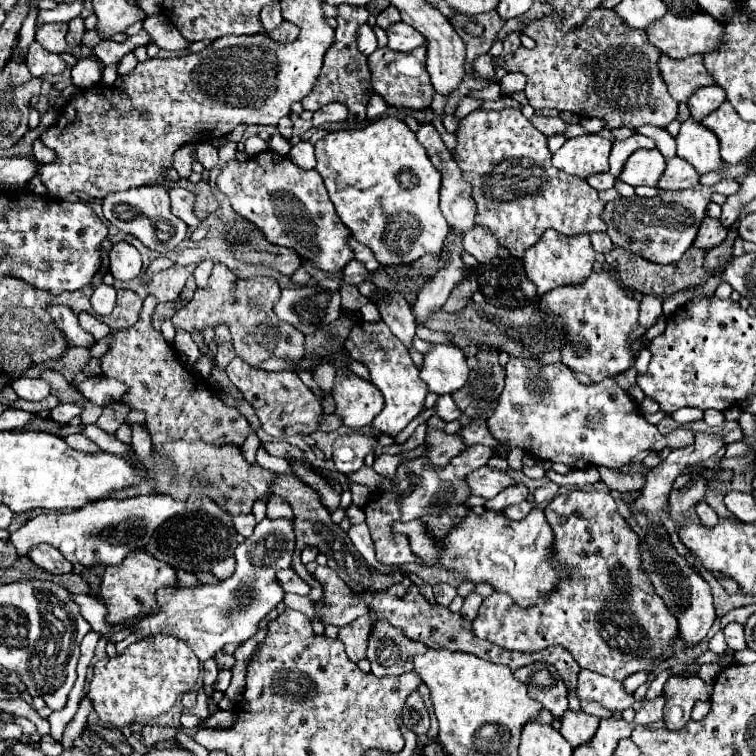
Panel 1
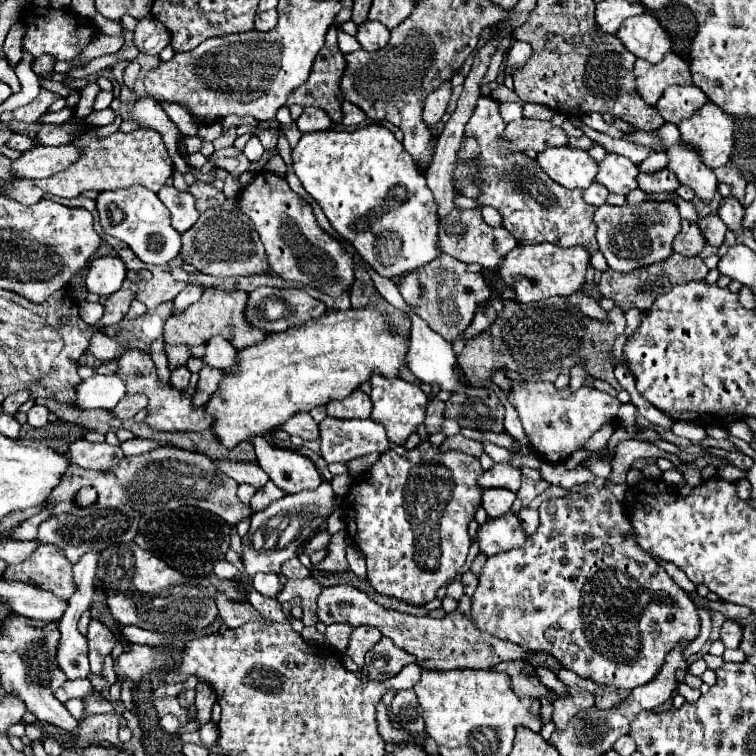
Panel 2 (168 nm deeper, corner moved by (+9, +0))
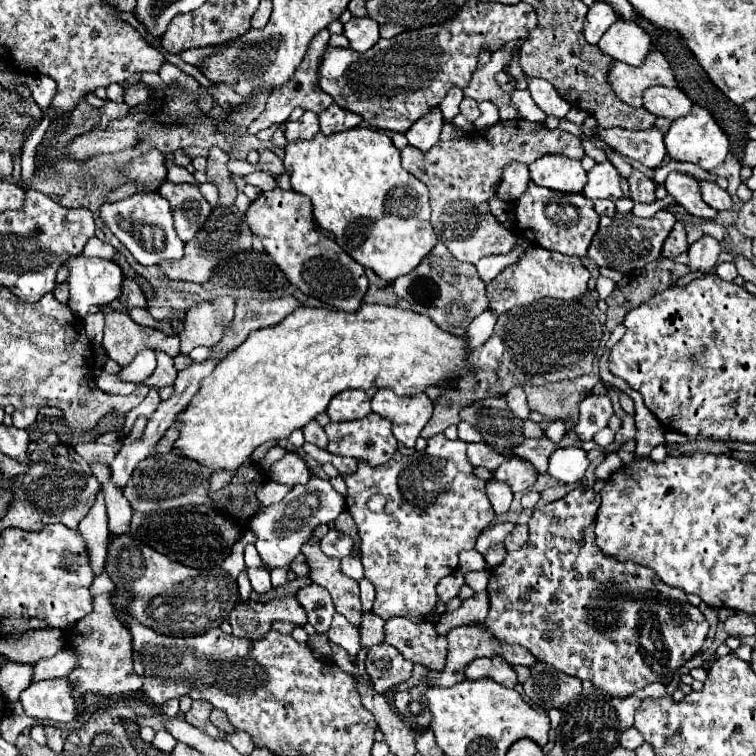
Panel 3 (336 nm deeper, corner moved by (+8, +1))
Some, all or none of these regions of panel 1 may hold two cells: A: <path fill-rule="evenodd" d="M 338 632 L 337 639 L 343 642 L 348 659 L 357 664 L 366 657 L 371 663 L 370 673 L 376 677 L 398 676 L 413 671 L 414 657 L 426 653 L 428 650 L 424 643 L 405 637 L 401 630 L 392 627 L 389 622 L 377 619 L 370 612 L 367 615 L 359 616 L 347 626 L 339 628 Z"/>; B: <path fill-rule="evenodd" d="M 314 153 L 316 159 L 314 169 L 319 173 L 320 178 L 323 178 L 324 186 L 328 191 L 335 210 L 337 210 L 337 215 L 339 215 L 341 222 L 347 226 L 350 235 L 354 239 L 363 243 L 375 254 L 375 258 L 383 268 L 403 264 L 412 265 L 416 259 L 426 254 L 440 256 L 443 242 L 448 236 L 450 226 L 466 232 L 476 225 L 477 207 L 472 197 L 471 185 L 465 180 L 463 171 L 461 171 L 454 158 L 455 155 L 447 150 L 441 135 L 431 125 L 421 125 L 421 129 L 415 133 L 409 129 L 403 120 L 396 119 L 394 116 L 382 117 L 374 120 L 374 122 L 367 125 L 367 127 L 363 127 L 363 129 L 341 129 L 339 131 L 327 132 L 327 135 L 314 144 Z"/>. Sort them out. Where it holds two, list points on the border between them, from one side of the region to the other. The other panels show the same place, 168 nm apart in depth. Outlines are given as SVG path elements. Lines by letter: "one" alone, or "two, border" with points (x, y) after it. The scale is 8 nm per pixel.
A: two, border (377, 619), (369, 634), (366, 657)
B: two, border (416, 133), (416, 139), (430, 163), (440, 174), (439, 207), (450, 225)

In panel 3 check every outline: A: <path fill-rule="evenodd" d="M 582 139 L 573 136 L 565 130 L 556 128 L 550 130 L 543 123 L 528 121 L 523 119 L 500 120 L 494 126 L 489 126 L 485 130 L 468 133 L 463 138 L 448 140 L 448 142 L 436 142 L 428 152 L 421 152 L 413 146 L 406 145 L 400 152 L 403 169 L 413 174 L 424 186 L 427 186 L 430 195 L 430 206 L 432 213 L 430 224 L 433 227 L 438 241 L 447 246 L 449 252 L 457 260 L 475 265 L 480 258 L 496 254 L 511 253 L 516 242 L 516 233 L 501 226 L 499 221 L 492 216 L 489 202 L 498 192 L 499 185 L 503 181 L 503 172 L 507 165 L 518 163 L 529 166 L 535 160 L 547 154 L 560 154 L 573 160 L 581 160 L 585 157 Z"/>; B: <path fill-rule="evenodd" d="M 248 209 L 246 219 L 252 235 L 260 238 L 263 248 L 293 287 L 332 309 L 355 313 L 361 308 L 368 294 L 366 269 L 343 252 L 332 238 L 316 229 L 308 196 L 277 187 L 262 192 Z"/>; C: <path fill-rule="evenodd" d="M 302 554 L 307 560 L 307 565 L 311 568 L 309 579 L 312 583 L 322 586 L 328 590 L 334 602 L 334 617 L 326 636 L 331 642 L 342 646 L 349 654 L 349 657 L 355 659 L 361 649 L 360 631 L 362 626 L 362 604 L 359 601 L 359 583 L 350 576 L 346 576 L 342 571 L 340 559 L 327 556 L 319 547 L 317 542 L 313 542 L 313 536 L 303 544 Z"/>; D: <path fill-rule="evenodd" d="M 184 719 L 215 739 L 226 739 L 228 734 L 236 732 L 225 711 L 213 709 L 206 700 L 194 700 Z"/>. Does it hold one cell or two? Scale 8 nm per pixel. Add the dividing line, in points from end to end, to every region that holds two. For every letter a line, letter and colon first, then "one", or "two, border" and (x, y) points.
A: one
B: one
C: two, border (335, 612), (340, 613), (360, 630)
D: two, border (214, 709), (210, 713), (209, 718), (227, 735)

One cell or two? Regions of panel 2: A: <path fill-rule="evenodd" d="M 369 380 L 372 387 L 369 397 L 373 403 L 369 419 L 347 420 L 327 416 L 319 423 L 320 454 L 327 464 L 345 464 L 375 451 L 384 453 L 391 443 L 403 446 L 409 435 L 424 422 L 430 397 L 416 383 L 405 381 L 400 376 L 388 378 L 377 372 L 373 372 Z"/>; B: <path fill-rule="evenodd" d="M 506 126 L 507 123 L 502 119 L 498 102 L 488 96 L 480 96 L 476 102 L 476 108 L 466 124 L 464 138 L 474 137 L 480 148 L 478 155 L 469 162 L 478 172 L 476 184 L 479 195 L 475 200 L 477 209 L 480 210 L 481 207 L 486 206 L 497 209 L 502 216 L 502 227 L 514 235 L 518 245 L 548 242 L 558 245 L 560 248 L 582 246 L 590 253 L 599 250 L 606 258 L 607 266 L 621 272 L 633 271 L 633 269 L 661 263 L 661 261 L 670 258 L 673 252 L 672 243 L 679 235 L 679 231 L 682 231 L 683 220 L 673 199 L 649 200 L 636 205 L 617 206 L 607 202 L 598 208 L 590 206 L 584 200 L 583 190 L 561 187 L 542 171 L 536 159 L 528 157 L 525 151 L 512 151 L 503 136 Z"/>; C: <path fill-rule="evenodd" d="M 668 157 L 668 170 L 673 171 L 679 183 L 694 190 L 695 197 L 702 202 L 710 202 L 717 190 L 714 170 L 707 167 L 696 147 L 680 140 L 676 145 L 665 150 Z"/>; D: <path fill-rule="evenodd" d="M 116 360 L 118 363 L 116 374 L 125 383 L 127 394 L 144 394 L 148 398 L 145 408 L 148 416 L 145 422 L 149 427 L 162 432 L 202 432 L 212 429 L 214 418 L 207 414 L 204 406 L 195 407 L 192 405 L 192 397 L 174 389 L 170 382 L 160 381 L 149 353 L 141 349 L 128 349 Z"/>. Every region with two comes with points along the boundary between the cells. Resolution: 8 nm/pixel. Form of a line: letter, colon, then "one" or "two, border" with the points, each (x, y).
A: two, border (369, 418), (381, 424), (385, 430), (385, 435), (391, 442)
B: two, border (596, 208), (593, 211), (592, 222), (596, 226), (595, 239), (599, 249)
C: one
D: one

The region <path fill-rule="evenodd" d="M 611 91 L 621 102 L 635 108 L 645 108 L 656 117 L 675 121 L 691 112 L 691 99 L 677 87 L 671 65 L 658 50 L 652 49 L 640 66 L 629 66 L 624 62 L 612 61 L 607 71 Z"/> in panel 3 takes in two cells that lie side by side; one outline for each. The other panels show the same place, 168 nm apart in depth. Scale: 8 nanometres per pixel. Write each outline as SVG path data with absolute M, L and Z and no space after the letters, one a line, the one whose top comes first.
M654 49L640 66L612 61L607 75L615 96L635 108L643 107L643 92L652 86L677 87L671 65L661 52Z
M652 86L642 98L643 108L656 117L675 121L691 112L691 99L679 87Z

